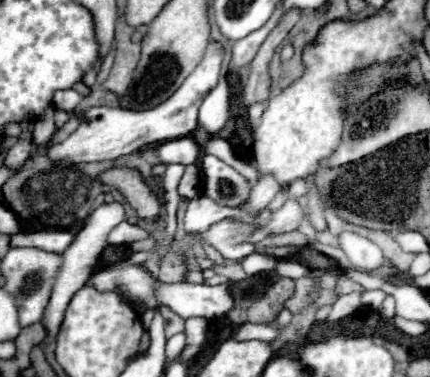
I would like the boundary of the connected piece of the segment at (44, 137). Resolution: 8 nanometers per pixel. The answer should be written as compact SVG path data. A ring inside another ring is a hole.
M46 109L46 113L34 123L34 133L32 133L32 139L36 145L46 145L48 139L54 135L56 127L54 127L54 119L52 119L52 111Z

